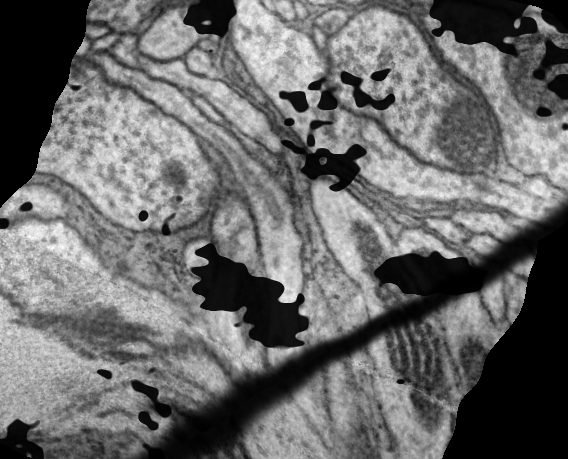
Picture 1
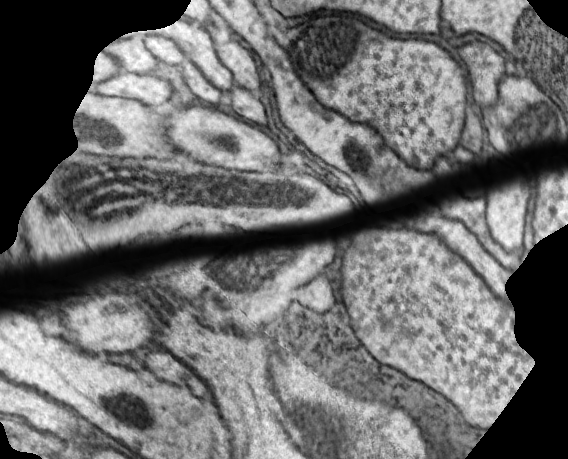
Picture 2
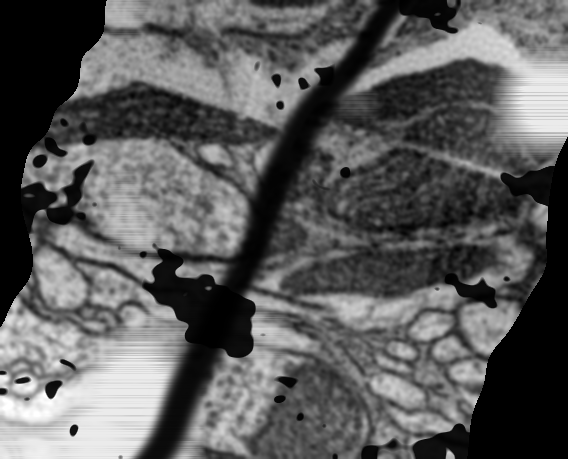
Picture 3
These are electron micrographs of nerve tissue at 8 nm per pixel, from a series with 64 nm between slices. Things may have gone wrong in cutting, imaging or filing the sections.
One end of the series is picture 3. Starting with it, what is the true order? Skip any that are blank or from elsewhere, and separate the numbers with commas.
3, 2, 1

